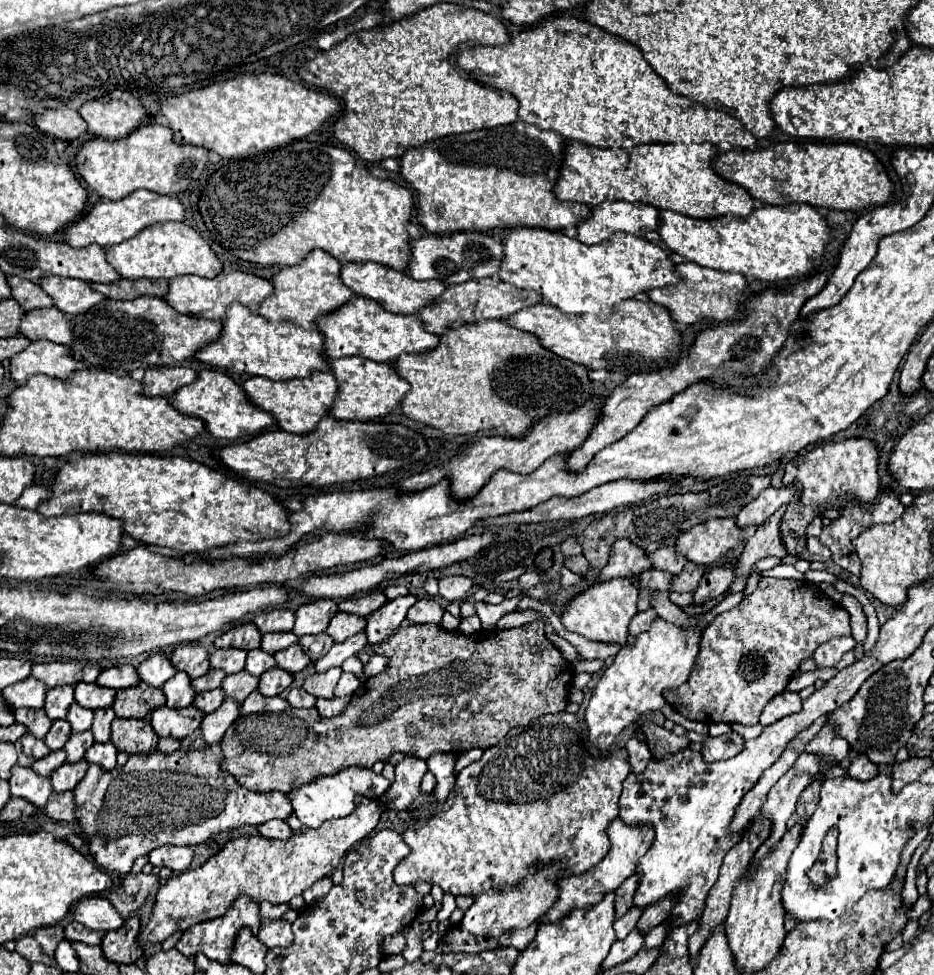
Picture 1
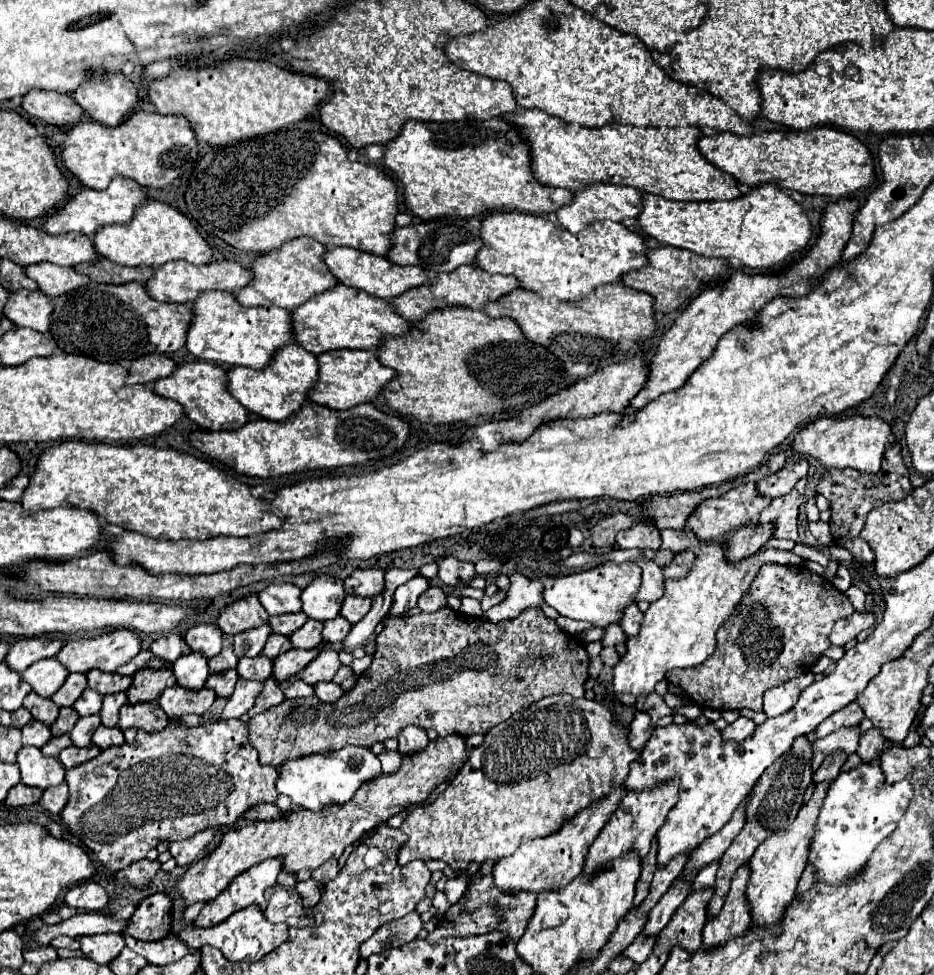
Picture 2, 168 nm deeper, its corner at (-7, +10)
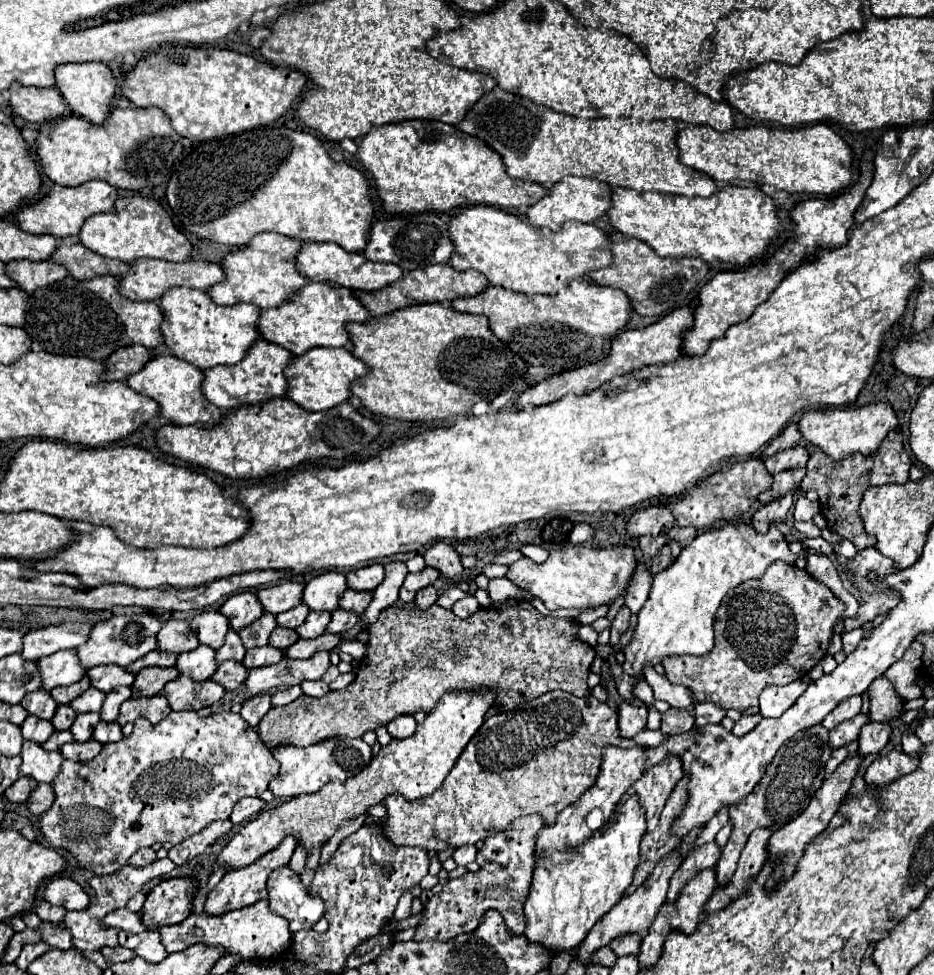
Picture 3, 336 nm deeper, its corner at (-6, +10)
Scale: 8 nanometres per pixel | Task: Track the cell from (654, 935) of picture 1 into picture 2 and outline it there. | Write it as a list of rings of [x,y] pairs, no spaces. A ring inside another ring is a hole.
[[[710,864],[710,868],[702,870],[702,872],[694,878],[694,882],[692,882],[692,886],[690,886],[690,892],[704,890],[704,888],[712,888],[712,886],[714,886],[714,878],[716,878],[716,870],[718,870],[718,864]]]

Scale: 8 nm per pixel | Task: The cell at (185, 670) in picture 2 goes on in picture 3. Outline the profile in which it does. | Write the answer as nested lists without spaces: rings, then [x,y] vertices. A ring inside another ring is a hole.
[[[199,646],[191,652],[179,654],[177,658],[177,670],[197,682],[209,680],[213,676],[213,672],[217,670],[217,662],[215,662],[215,650],[209,646]]]

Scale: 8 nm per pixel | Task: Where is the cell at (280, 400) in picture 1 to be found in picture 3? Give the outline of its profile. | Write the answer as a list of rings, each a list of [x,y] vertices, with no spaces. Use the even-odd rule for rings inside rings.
[[[257,340],[245,354],[245,360],[235,366],[219,365],[217,368],[203,370],[205,378],[201,384],[203,396],[221,410],[231,410],[241,404],[261,404],[271,398],[279,398],[285,394],[287,380],[283,376],[283,368],[289,364],[293,354],[289,354],[279,344],[271,344],[267,340]]]

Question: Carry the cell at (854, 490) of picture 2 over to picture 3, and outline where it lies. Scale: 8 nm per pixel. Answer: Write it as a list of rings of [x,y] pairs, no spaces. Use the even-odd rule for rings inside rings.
[[[889,432],[889,436],[881,442],[879,450],[863,456],[855,452],[853,456],[847,456],[845,460],[831,460],[821,452],[821,448],[815,448],[807,460],[807,474],[801,480],[801,490],[815,490],[819,494],[819,504],[821,504],[821,514],[827,520],[827,526],[837,532],[839,536],[851,540],[857,550],[875,546],[875,536],[867,536],[863,528],[863,520],[859,516],[859,502],[863,492],[869,486],[879,486],[879,484],[889,484],[889,482],[907,482],[909,480],[909,468],[911,468],[911,458],[903,448],[903,438],[899,432]]]

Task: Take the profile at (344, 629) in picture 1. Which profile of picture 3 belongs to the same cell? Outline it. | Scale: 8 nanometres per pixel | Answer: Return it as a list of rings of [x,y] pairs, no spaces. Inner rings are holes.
[[[347,590],[343,594],[343,598],[339,600],[339,606],[345,608],[345,610],[353,610],[353,612],[359,612],[363,614],[363,610],[369,606],[373,594],[371,592],[357,592],[357,590]]]

